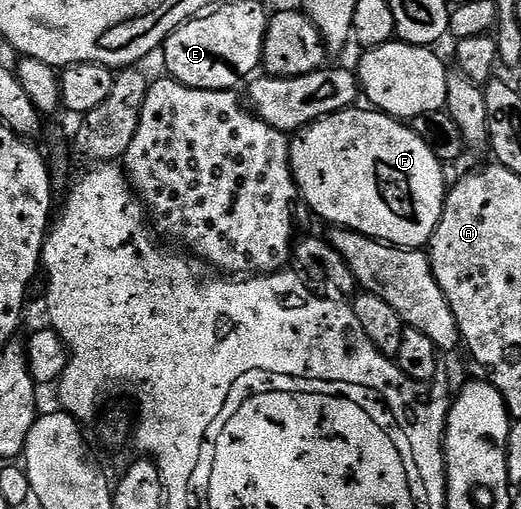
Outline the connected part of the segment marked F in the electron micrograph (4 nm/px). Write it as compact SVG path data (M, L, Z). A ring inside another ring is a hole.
M350 108L341 110L337 114L330 114L327 118L321 118L318 122L312 122L304 130L294 133L289 144L289 167L293 173L293 179L297 185L297 192L302 203L306 202L319 217L333 228L342 230L353 230L356 234L362 234L368 238L374 238L376 242L387 242L391 246L402 248L425 248L428 247L429 239L432 238L439 220L443 216L445 207L445 196L447 193L443 178L443 164L427 148L427 144L404 121L391 118L382 114L376 108Z

